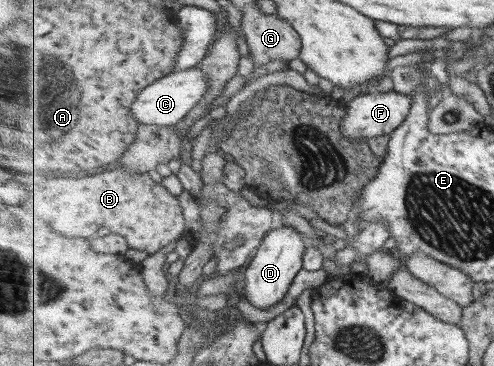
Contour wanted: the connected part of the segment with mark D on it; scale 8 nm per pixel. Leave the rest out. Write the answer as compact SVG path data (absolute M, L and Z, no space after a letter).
M276 224L266 235L244 272L245 287L243 291L245 294L243 297L260 309L271 309L275 303L279 303L287 295L289 287L293 285L297 273L303 269L305 249L303 235L295 227L287 227L287 225L284 227Z

